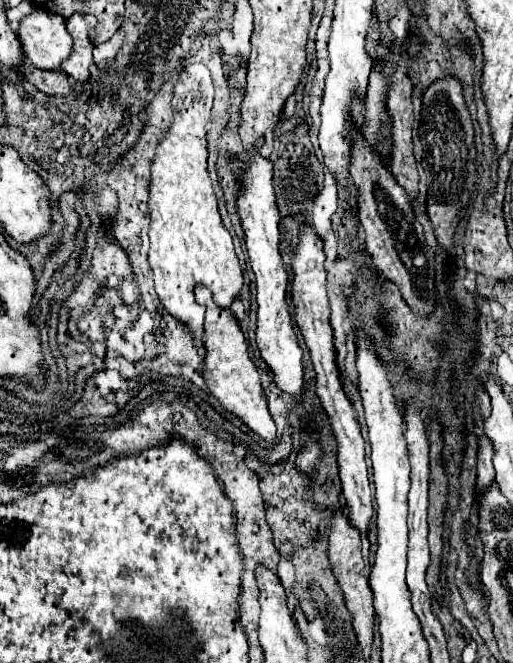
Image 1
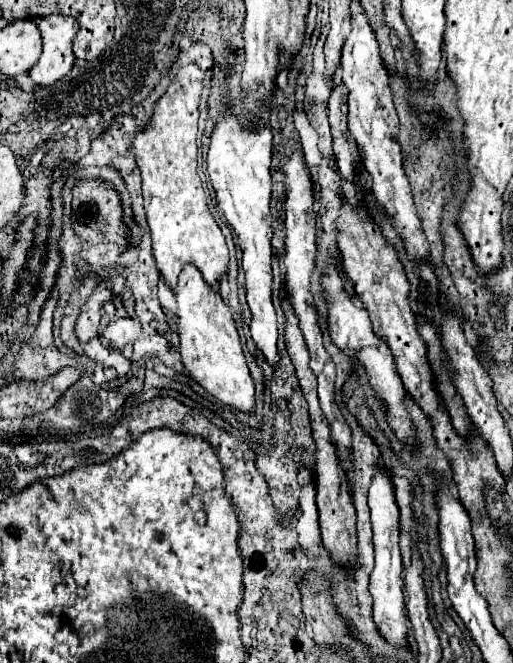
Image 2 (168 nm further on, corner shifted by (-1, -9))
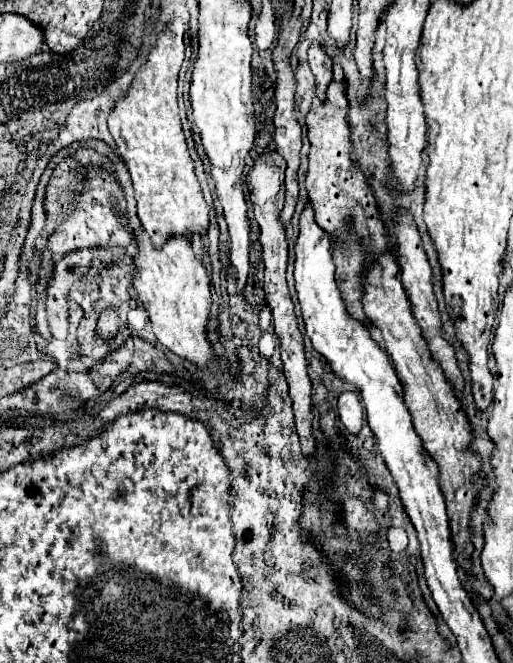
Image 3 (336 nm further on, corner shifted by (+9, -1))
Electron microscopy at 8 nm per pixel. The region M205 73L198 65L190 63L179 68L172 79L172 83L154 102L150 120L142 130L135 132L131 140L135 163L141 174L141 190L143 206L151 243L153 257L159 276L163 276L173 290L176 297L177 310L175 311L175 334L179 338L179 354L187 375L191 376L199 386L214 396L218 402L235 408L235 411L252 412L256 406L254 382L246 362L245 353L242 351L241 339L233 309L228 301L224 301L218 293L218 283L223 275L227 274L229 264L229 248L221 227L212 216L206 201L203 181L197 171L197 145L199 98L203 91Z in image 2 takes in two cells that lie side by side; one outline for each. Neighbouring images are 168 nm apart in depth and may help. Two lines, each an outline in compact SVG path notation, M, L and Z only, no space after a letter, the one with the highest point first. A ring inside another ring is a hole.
M194 63L179 68L172 83L155 100L146 126L135 132L131 140L135 163L141 174L143 206L155 265L159 276L163 276L172 289L179 271L187 263L194 264L211 286L218 287L228 271L229 248L216 215L212 216L206 205L209 197L205 196L203 181L197 171L198 107L204 75Z
M187 263L179 271L172 290L178 307L174 330L179 338L179 354L187 375L218 402L235 408L235 411L252 412L257 404L255 385L228 301L222 299L217 286L206 283L202 272L192 263Z

